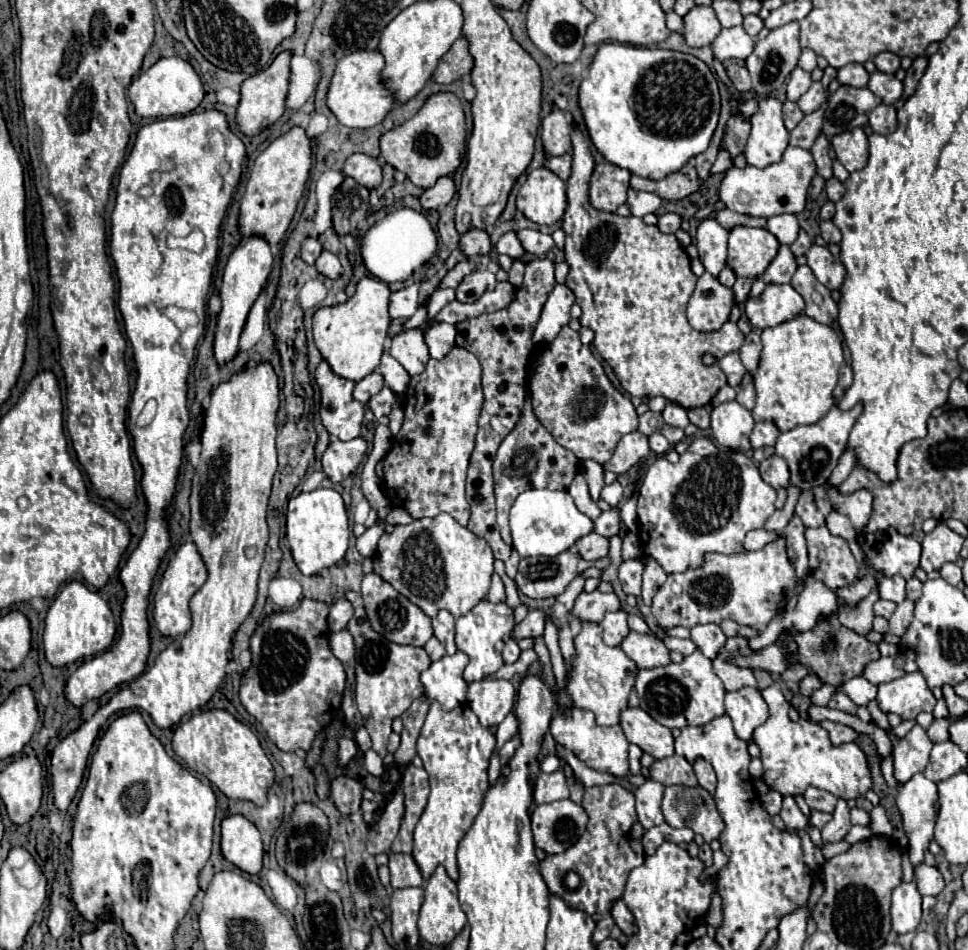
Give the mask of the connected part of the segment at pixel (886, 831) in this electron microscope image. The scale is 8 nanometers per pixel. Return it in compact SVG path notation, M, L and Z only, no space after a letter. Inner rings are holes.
M883 805L875 807L869 817L871 819L869 819L869 825L867 827L873 831L873 835L883 835L883 837L891 837L893 835L893 827L891 827L887 815L885 815Z

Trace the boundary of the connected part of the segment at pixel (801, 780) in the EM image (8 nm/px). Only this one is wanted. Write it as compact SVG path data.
M771 685L761 691L765 703L769 705L769 719L755 729L753 741L761 749L761 761L765 767L765 783L779 791L781 795L801 795L807 787L817 787L833 793L837 799L857 799L863 797L873 781L867 767L867 757L857 743L843 743L835 747L829 733L815 721L799 719L793 723L789 719L789 703L785 701L779 685Z

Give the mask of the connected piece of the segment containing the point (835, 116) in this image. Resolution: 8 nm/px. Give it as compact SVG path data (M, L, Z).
M841 85L827 101L823 133L827 137L835 137L855 127L863 127L867 123L869 113L881 103L877 95L873 95L867 87L853 89Z

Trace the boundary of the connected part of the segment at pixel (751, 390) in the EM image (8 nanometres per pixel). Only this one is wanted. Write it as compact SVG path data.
M747 383L747 385L741 385L737 389L737 401L745 407L745 409L753 409L755 407L755 387L753 383Z

